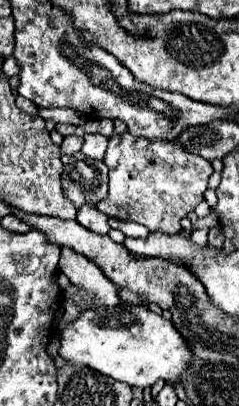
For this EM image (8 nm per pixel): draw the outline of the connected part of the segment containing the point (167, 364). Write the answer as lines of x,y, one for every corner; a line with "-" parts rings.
128,304
86,310
60,332
60,356
142,390
154,386
158,380
164,380
166,384
180,382
182,374
192,364
192,350
174,328
172,320
154,314
148,306

